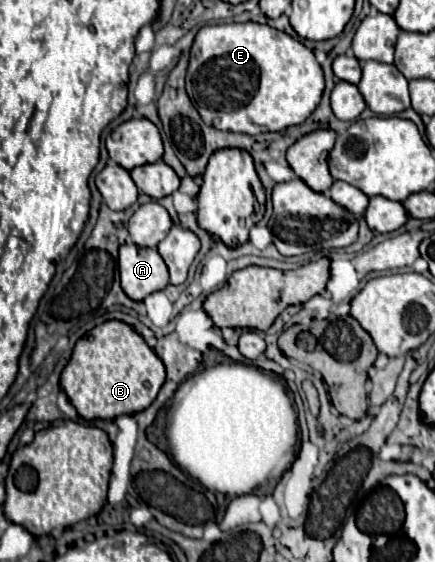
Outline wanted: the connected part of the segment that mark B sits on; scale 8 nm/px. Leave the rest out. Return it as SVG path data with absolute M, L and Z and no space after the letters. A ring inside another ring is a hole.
M104 321L76 341L70 361L62 371L60 385L84 419L114 419L150 407L166 379L164 363L146 345L144 337L124 321Z

